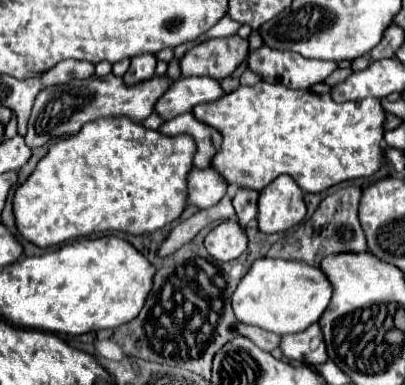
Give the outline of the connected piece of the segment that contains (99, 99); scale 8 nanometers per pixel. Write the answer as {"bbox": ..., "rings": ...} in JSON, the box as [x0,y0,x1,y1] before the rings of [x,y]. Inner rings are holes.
{"bbox":[26,73,174,147],"rings":[[[114,73],[106,77],[92,75],[86,81],[70,81],[66,85],[52,85],[44,87],[32,107],[32,115],[28,121],[28,133],[26,133],[26,145],[28,147],[40,147],[48,143],[52,137],[62,135],[74,135],[82,129],[82,125],[96,121],[100,117],[116,117],[116,115],[128,115],[132,121],[142,123],[156,107],[158,99],[170,89],[174,79],[166,75],[154,75],[148,81],[140,81],[134,85],[126,85],[122,77],[116,77]]]}

